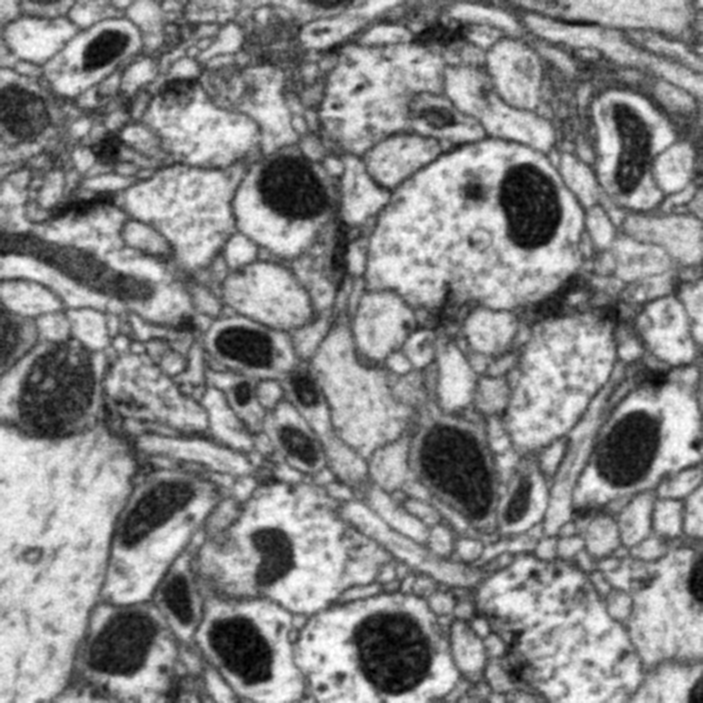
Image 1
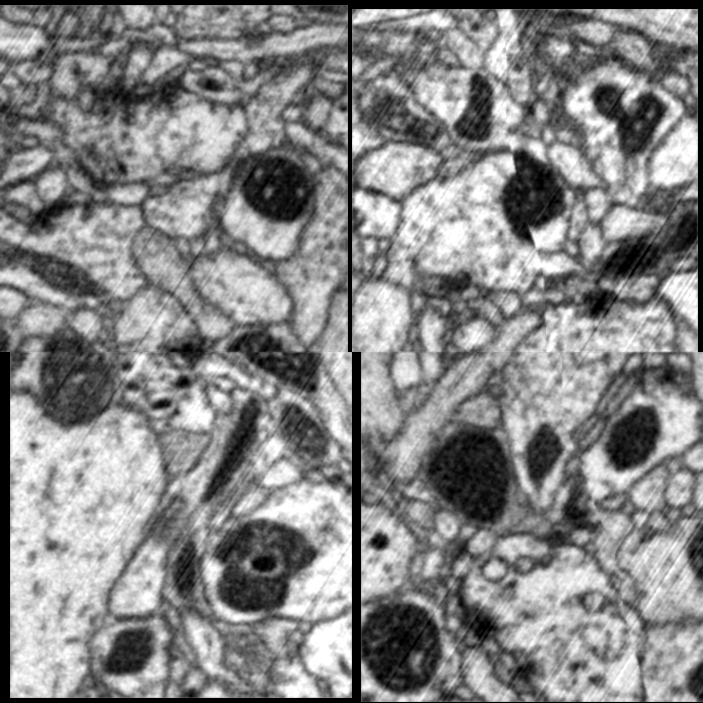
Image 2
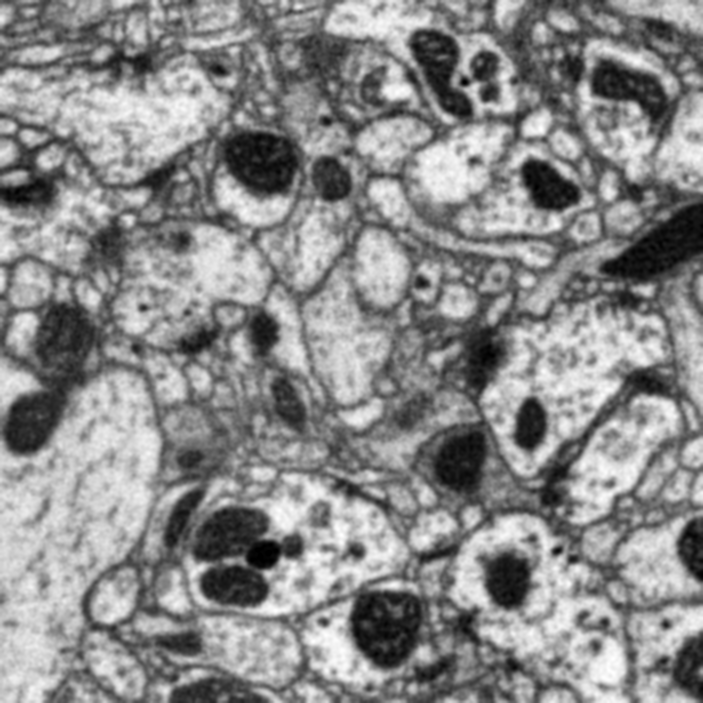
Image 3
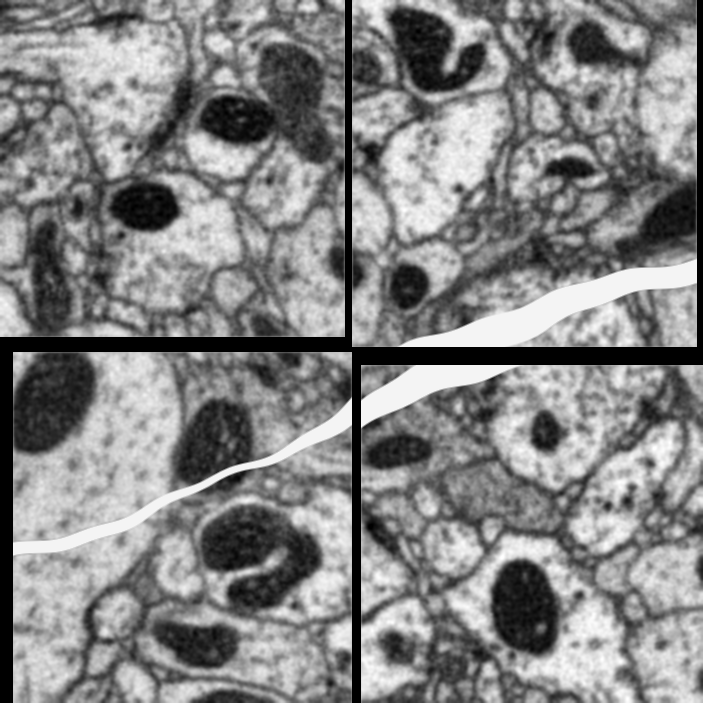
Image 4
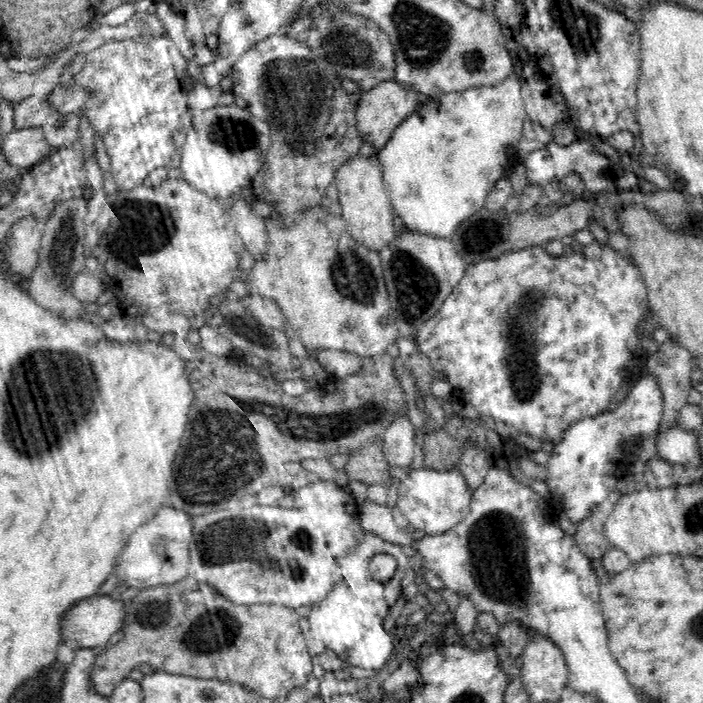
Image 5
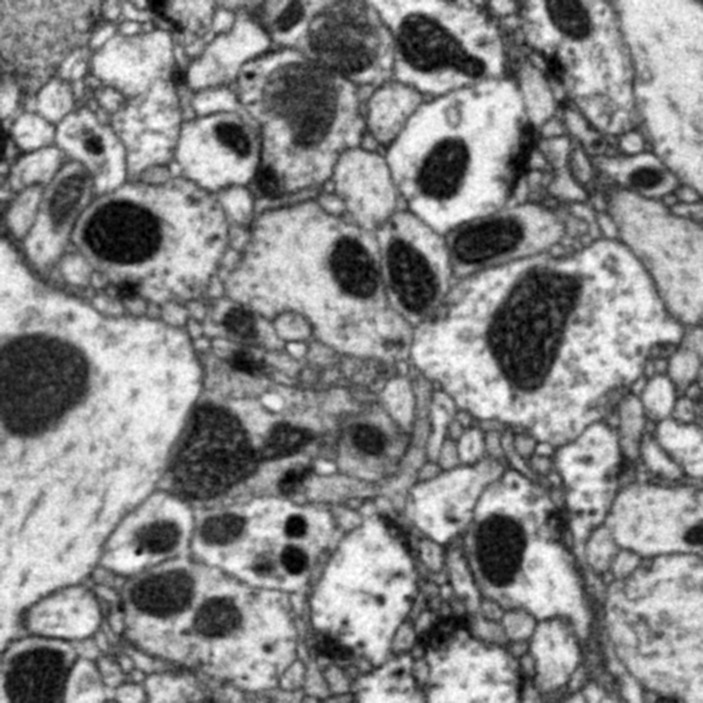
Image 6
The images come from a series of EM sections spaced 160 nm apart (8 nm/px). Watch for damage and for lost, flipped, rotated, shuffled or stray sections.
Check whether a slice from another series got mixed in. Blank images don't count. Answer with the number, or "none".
none

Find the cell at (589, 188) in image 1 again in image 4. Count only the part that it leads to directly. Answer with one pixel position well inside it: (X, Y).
(546, 116)

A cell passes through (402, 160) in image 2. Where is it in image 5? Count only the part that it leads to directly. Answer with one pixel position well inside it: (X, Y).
(379, 113)

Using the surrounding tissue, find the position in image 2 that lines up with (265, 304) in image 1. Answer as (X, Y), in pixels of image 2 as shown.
(263, 318)

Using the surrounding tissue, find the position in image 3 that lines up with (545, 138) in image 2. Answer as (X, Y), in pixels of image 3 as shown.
(553, 139)

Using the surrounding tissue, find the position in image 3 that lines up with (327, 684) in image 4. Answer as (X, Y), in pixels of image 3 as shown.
(308, 667)

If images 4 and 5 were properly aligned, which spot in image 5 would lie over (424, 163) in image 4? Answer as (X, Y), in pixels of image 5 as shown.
(430, 170)

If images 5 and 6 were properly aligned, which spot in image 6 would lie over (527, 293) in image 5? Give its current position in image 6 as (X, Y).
(532, 302)

